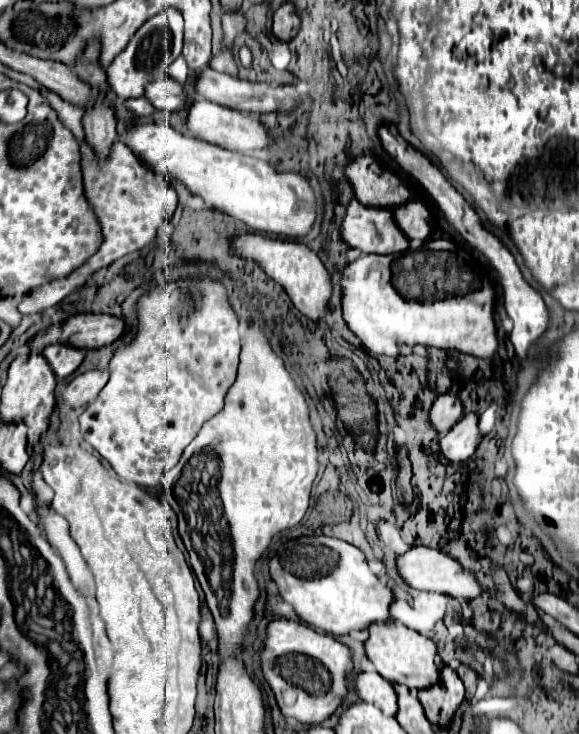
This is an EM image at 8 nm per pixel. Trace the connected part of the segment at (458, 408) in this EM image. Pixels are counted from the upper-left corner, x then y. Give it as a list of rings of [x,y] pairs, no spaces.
[[[442,394],[434,400],[430,412],[428,412],[428,422],[438,434],[446,434],[454,422],[458,422],[462,416],[462,404],[456,398],[456,394]]]

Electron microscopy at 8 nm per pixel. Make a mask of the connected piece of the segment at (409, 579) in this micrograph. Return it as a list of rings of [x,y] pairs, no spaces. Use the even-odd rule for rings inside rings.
[[[412,546],[408,552],[396,558],[396,570],[398,570],[398,576],[404,580],[404,584],[408,584],[414,590],[438,592],[438,594],[446,594],[452,598],[476,598],[482,592],[474,574],[466,572],[454,558],[434,548]]]

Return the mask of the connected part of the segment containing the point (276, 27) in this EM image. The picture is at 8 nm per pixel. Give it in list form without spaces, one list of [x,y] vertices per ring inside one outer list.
[[[282,4],[276,12],[274,12],[274,24],[272,24],[272,34],[282,40],[282,42],[290,42],[296,32],[300,28],[300,18],[298,12],[292,4]]]

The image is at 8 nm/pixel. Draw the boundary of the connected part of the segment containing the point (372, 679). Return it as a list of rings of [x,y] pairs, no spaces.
[[[364,670],[352,676],[352,690],[358,694],[360,700],[374,704],[386,716],[396,716],[396,692],[390,682],[386,682],[378,672]]]

